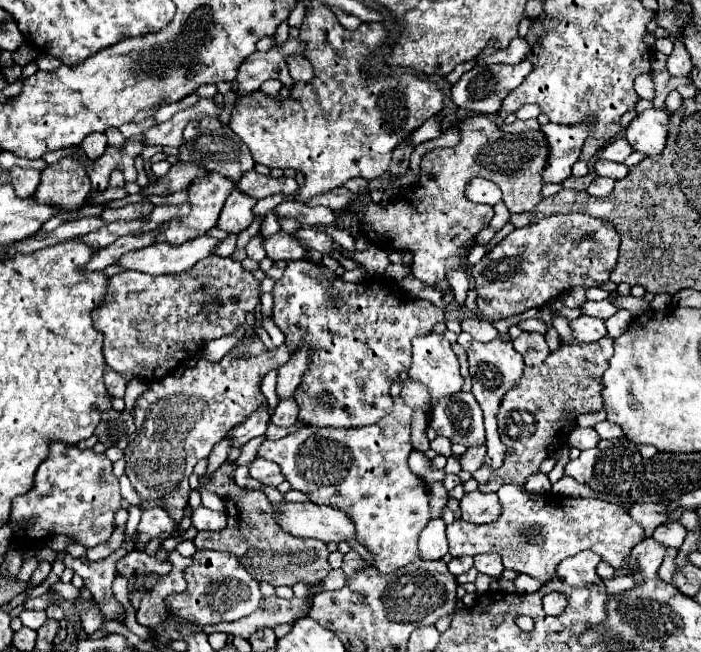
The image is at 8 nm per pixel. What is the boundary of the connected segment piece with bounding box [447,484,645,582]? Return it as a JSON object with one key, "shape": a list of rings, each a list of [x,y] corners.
{"shape":[[[501,486],[497,490],[499,502],[501,502],[501,516],[493,524],[467,524],[463,520],[455,520],[453,524],[447,526],[447,540],[449,540],[449,554],[453,558],[459,556],[477,556],[483,552],[497,552],[503,558],[503,566],[515,572],[531,574],[543,582],[549,582],[555,576],[555,568],[561,560],[567,556],[573,556],[581,550],[593,550],[601,554],[605,562],[609,562],[615,570],[621,570],[629,564],[629,554],[633,546],[641,540],[645,540],[645,532],[637,522],[627,514],[625,508],[619,504],[609,504],[597,498],[569,498],[569,496],[559,496],[559,494],[529,494],[521,486]]]}

